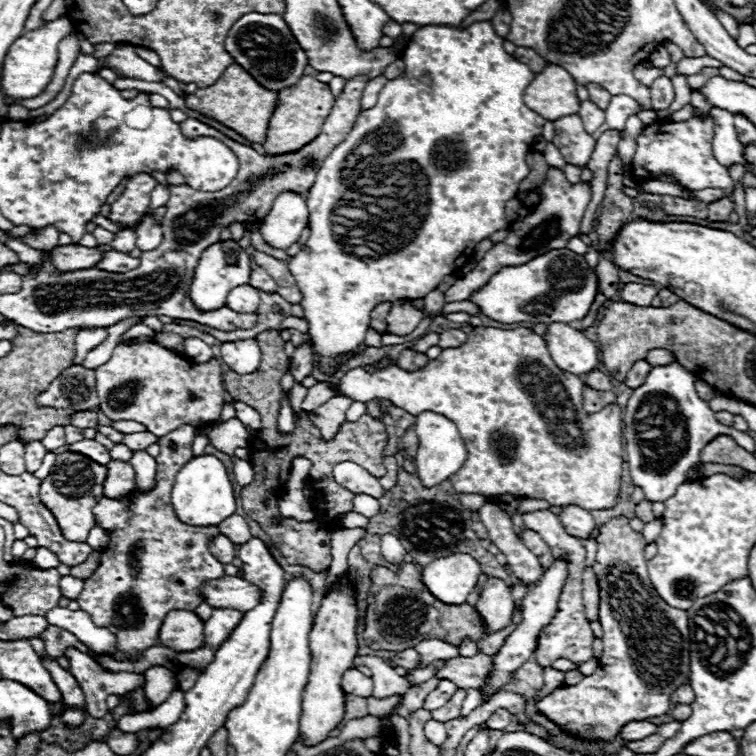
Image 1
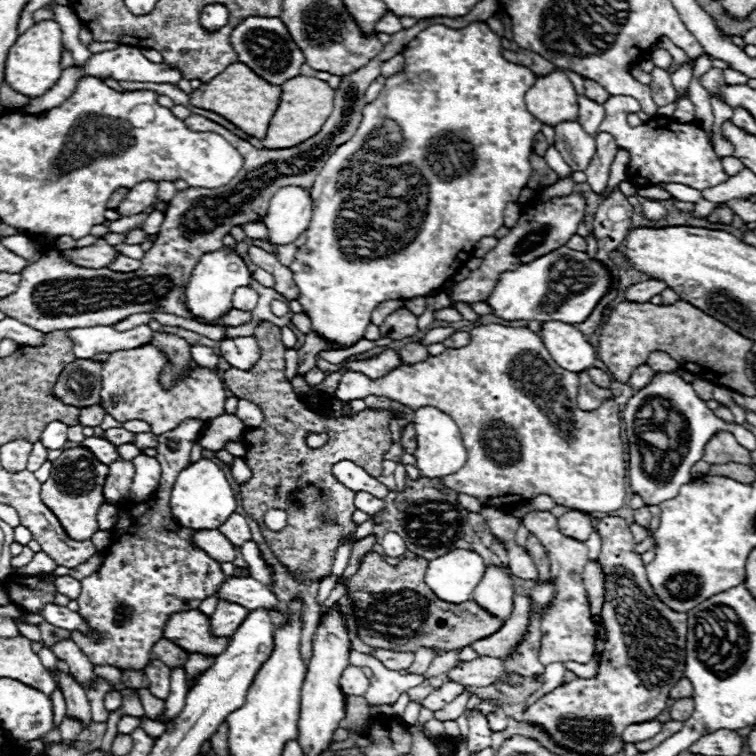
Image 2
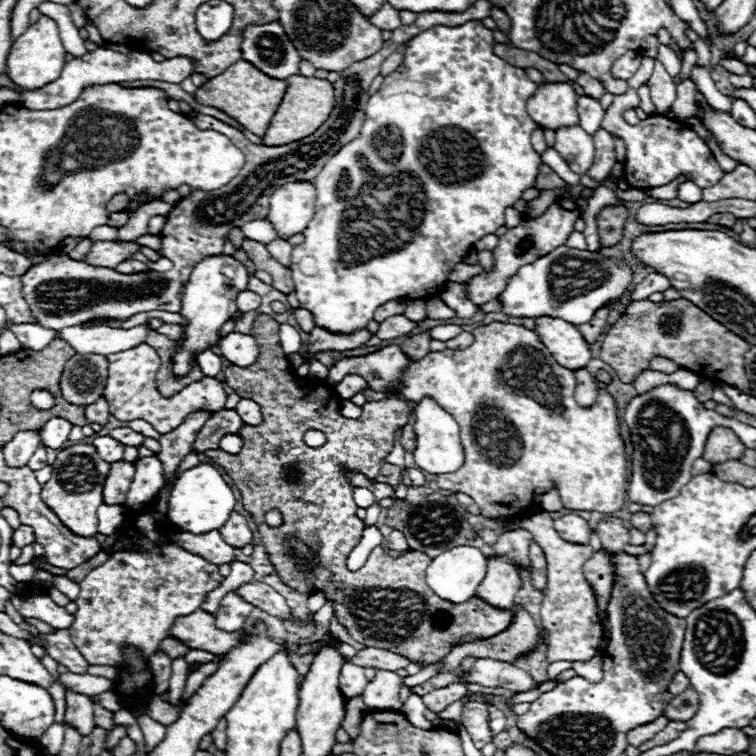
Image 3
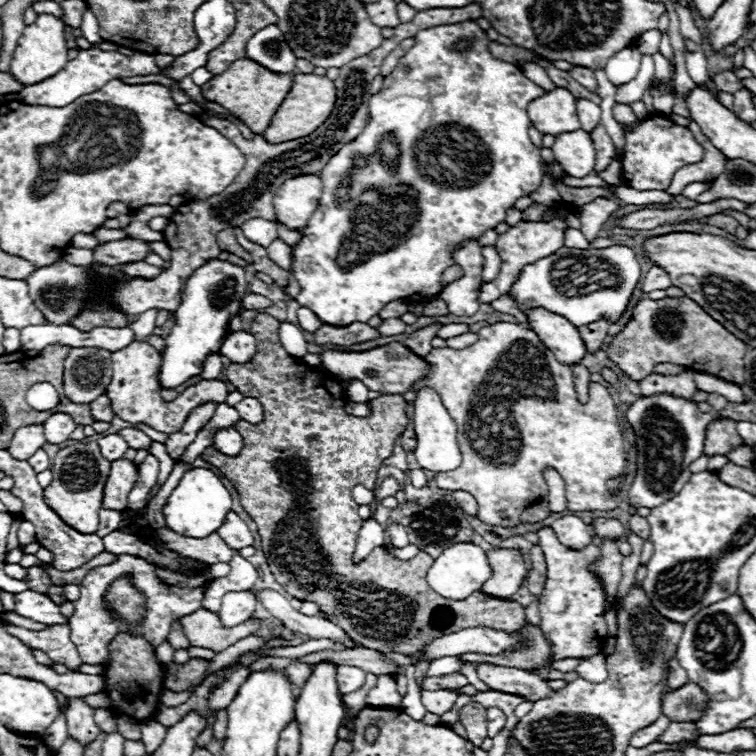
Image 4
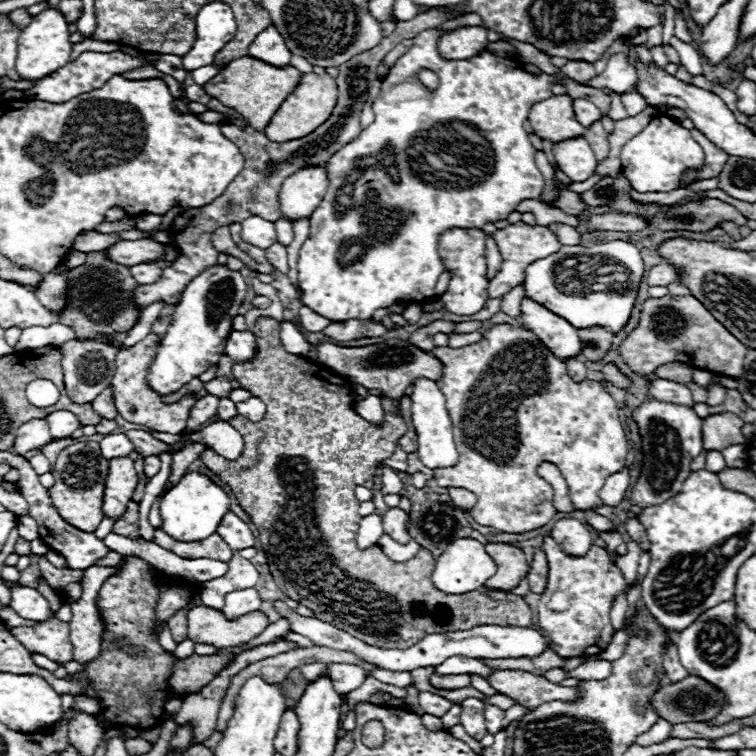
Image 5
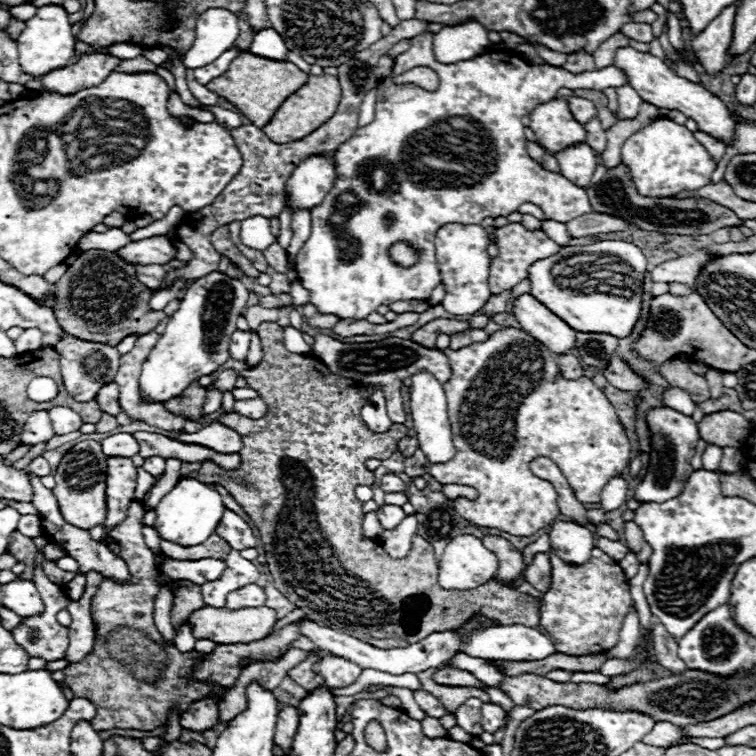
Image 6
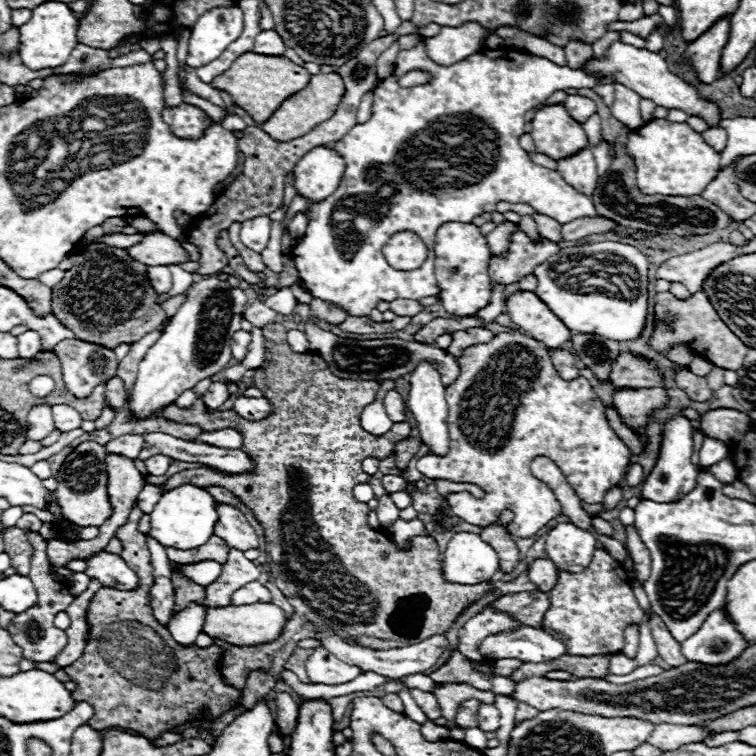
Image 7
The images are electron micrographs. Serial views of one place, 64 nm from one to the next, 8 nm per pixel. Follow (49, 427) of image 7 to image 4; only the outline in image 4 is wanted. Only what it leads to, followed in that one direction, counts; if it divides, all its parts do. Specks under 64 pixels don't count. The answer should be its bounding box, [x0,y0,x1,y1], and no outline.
[8,424,46,460]

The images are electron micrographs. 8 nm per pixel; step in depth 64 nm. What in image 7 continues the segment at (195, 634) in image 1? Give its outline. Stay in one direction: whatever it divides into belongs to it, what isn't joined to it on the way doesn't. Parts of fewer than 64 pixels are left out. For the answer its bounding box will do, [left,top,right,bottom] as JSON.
[202,604,286,646]

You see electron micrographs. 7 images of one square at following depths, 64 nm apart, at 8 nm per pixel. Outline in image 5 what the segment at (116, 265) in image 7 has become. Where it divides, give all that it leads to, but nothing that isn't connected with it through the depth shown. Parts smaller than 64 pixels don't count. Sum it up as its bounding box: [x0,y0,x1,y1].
[60,252,138,338]

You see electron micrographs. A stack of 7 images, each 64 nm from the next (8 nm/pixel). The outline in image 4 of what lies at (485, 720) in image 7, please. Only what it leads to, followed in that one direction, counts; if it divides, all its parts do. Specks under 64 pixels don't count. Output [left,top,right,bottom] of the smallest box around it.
[488,708,506,738]

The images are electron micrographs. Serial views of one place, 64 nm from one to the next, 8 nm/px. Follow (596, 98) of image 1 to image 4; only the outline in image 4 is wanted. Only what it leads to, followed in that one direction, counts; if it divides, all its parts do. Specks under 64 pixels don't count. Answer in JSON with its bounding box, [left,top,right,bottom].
[570,66,598,92]

